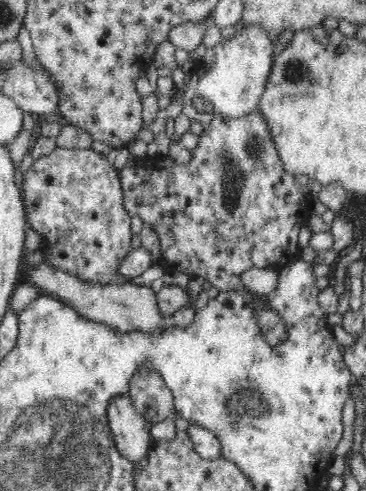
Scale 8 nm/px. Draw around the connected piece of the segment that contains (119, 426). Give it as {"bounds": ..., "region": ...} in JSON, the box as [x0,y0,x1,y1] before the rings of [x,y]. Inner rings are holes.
{"bounds":[107,394,154,464],"region":[[[127,394],[110,402],[107,419],[120,455],[132,464],[142,460],[154,440],[146,427],[147,421],[134,408]]]}

